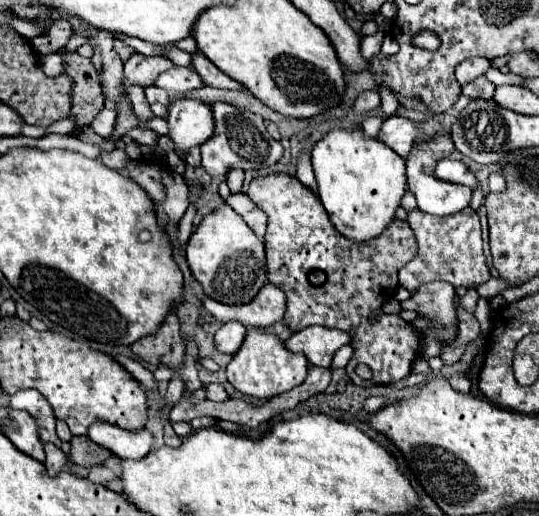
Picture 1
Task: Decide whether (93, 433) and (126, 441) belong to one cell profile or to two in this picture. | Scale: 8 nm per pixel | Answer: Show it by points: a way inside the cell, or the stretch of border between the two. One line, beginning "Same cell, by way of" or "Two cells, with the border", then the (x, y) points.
Same cell, by way of (110, 439)

